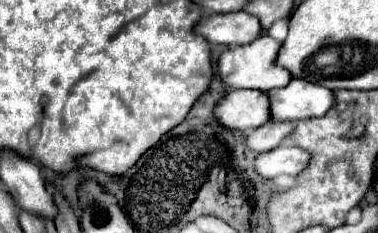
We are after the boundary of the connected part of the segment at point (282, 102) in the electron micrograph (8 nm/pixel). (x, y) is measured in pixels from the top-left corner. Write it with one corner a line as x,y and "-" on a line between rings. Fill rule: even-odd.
291,80
285,88
269,90
269,112
275,122
297,122
323,116
333,106
333,92
305,80

